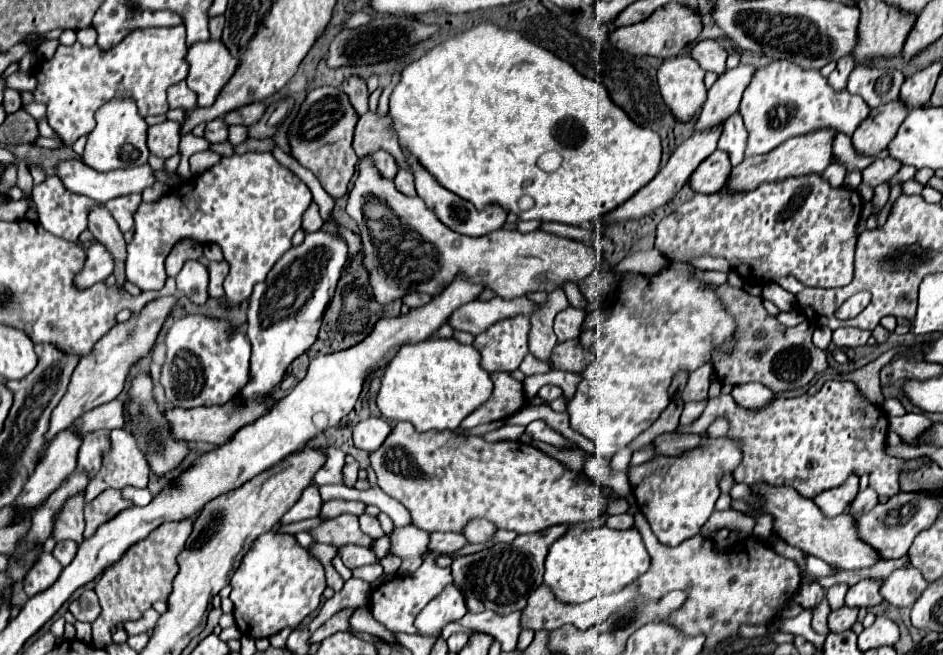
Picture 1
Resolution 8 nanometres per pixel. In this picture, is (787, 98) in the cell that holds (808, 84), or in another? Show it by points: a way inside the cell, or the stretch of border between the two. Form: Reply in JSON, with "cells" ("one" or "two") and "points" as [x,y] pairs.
{"cells":"one","points":[[799,91]]}

